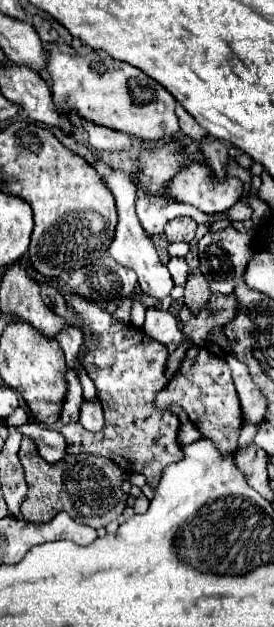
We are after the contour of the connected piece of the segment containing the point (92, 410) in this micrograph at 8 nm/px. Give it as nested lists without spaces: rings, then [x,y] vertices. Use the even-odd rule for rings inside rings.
[[[83,400],[81,412],[79,412],[79,422],[83,424],[83,428],[87,428],[91,432],[103,430],[103,410],[101,410],[101,404],[97,400]]]

